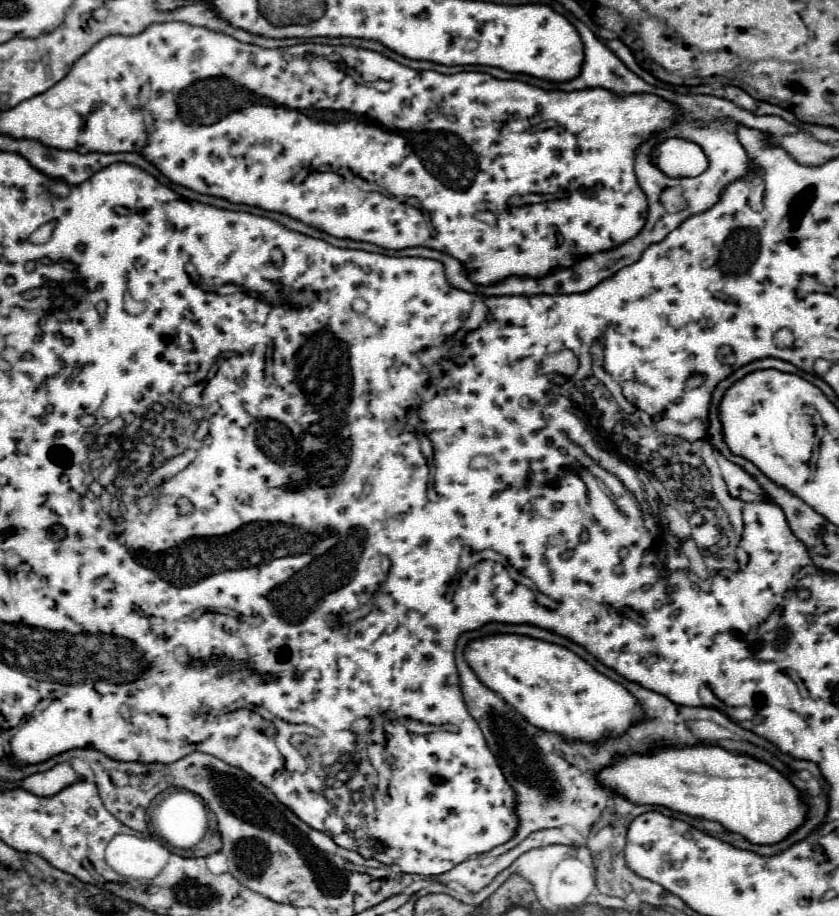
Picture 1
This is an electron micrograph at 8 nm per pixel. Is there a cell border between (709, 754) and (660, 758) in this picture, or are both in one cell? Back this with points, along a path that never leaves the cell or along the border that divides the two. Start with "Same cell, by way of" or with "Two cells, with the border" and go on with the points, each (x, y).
Same cell, by way of (687, 765)

